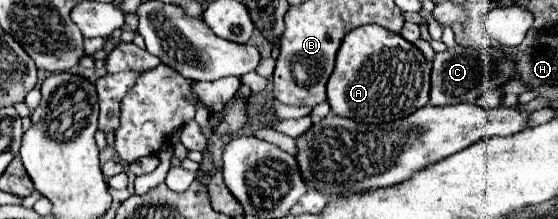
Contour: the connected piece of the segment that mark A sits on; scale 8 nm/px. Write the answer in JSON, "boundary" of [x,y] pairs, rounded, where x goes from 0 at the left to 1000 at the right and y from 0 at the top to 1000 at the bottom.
{"boundary":[[[674,110],[624,146],[602,256],[602,311],[588,365],[588,475],[595,511],[638,557],[688,566],[720,548],[767,475],[771,283],[728,174]]]}

